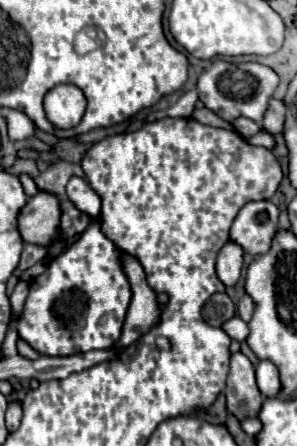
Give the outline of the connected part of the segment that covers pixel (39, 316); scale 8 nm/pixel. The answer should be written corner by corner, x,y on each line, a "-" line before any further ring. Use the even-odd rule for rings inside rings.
97,216
75,244
67,246
41,276
31,280
17,332
21,340
45,356
103,350
119,340
129,302
131,288
121,268
119,250
103,236
101,216

